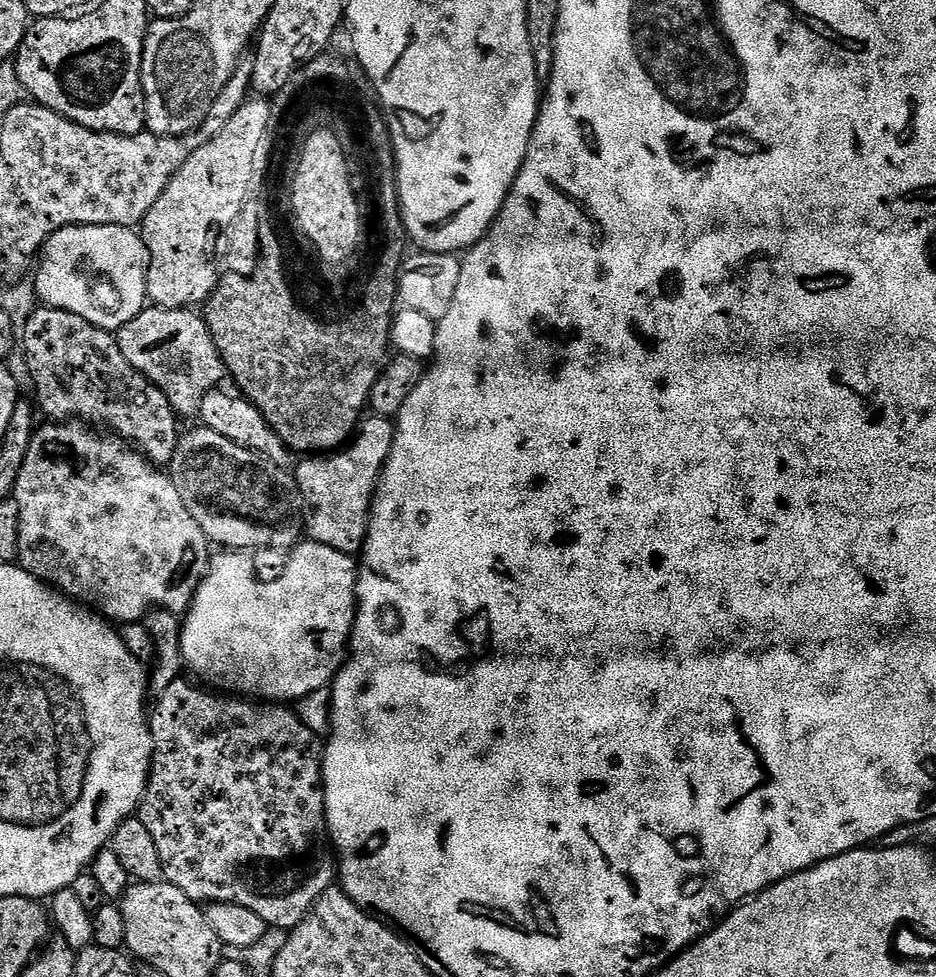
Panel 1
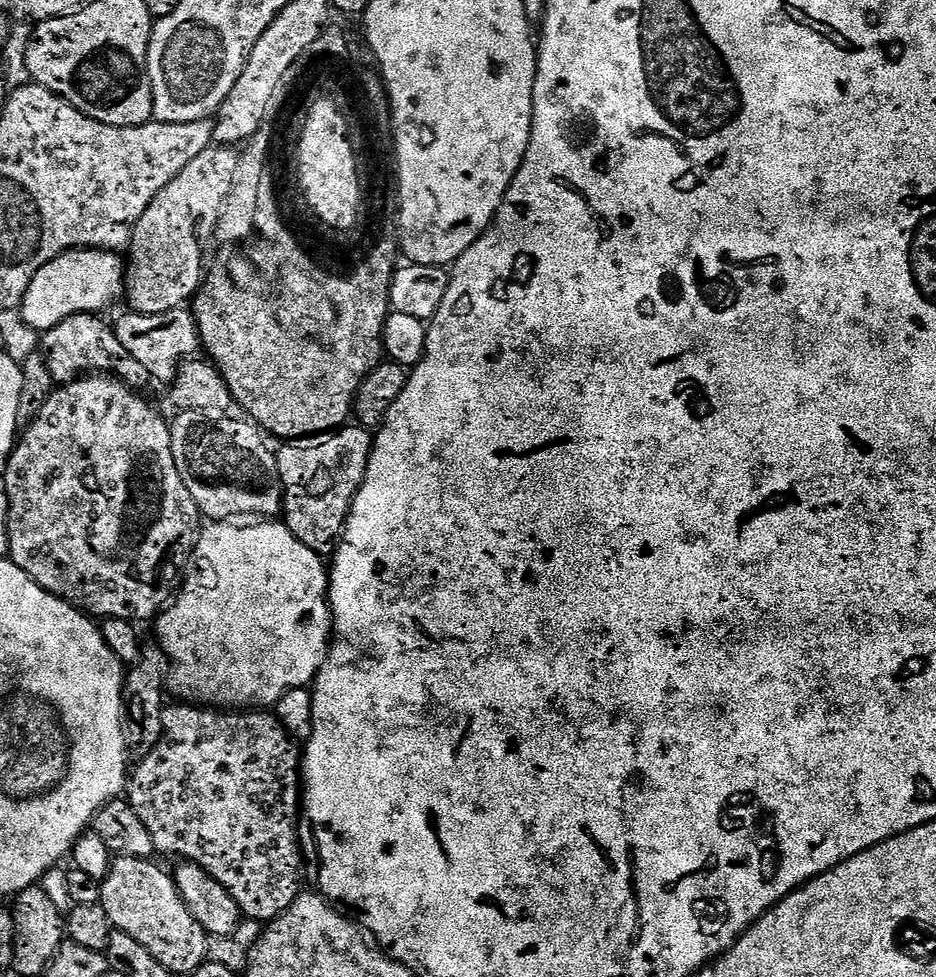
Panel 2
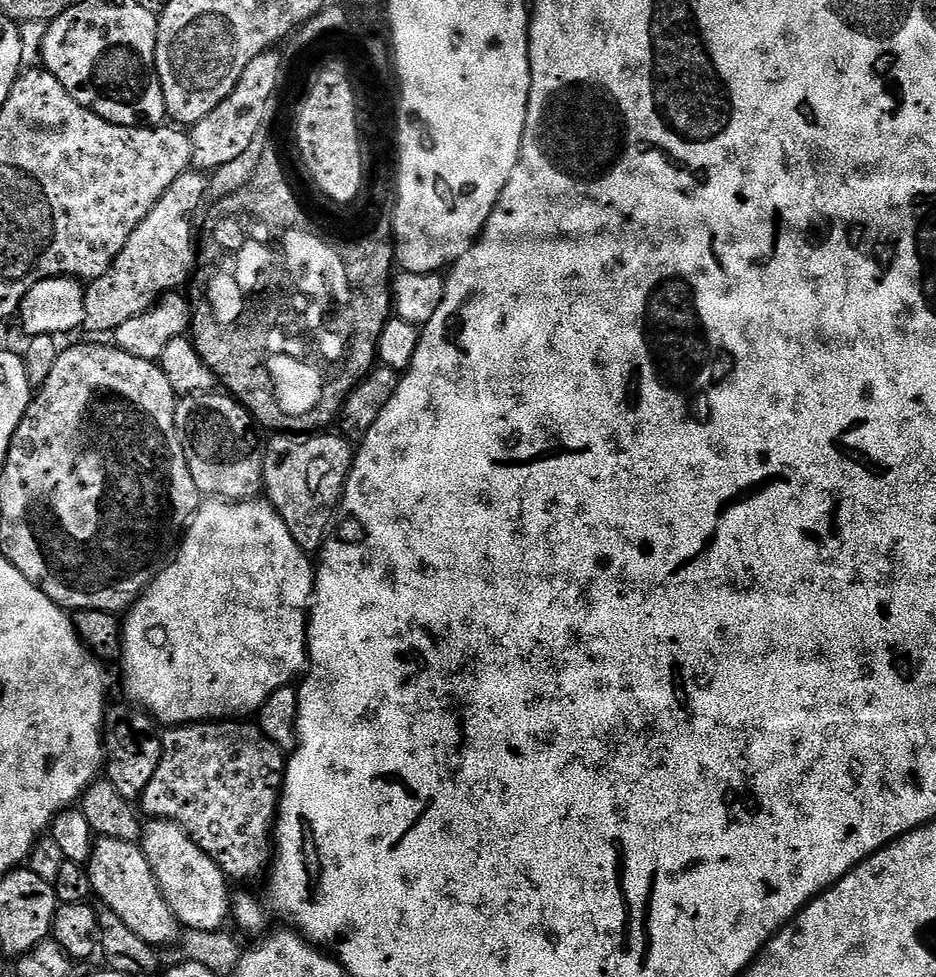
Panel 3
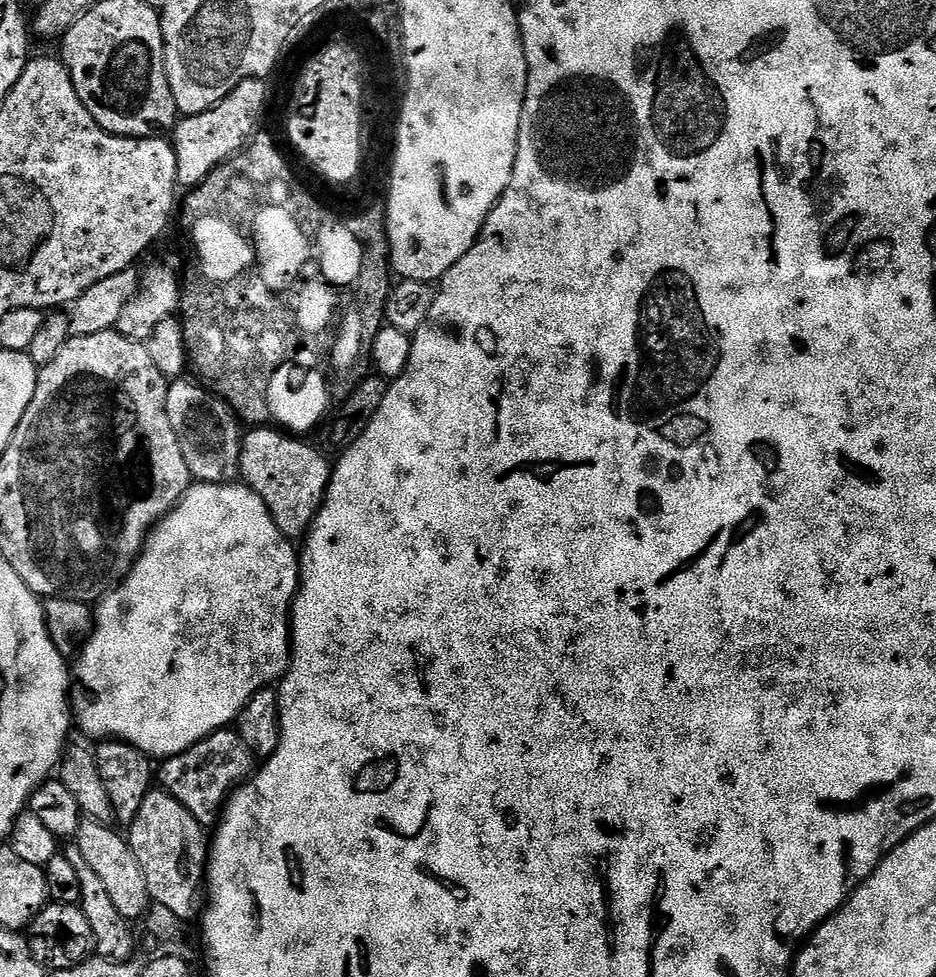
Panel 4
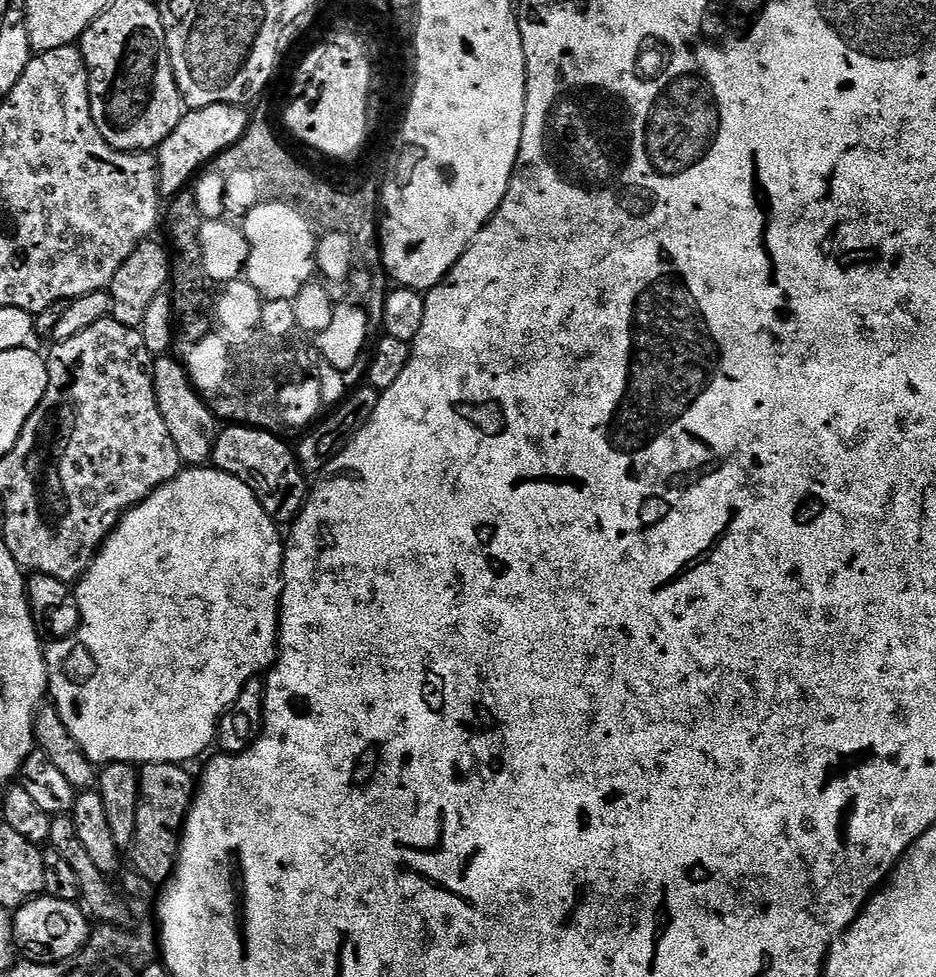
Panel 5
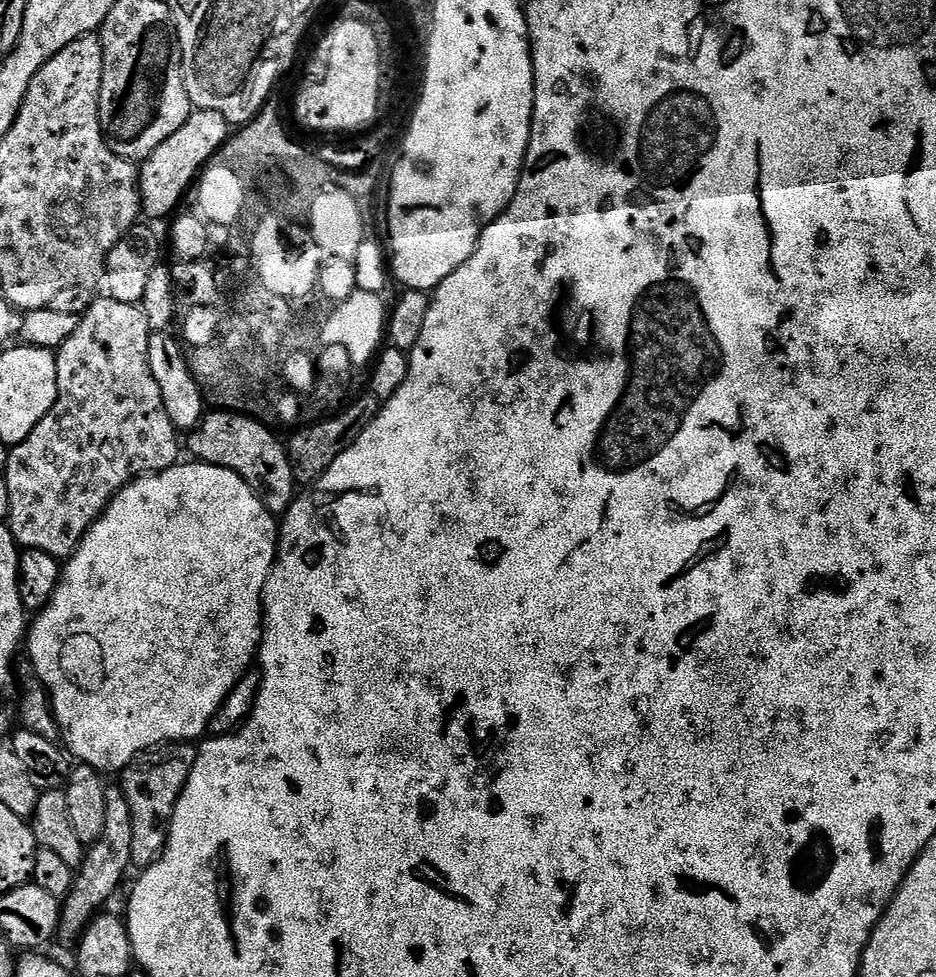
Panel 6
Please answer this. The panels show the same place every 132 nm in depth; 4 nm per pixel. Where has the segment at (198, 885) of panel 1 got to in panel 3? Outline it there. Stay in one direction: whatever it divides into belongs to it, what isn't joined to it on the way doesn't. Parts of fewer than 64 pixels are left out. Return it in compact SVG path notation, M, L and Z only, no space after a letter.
M244 718L172 726L163 733L162 739L162 762L158 762L154 778L150 778L138 801L143 815L181 824L190 838L194 838L194 842L198 842L198 846L216 860L229 881L263 877L269 871L274 856L276 814L280 807L280 789L284 787L285 749L270 742L270 738L262 734L259 723Z

